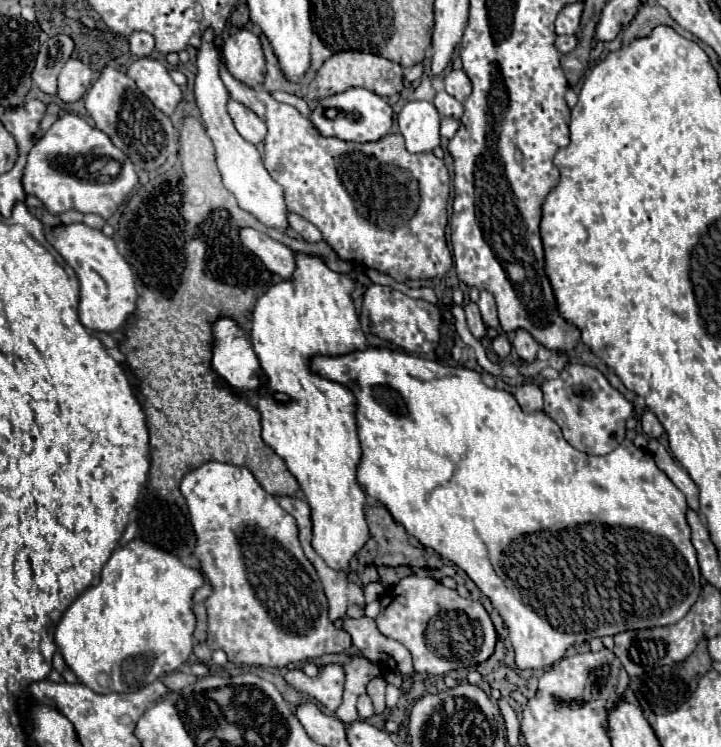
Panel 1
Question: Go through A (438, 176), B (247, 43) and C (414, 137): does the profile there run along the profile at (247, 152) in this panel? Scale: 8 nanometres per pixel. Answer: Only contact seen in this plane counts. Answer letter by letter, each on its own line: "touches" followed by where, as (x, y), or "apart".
A: touches (274, 180)
B: touches (221, 54)
C: apart

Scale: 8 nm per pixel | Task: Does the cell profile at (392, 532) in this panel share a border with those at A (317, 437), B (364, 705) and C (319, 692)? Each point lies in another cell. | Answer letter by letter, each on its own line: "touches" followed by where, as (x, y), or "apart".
A: touches (368, 531)
B: apart
C: apart

